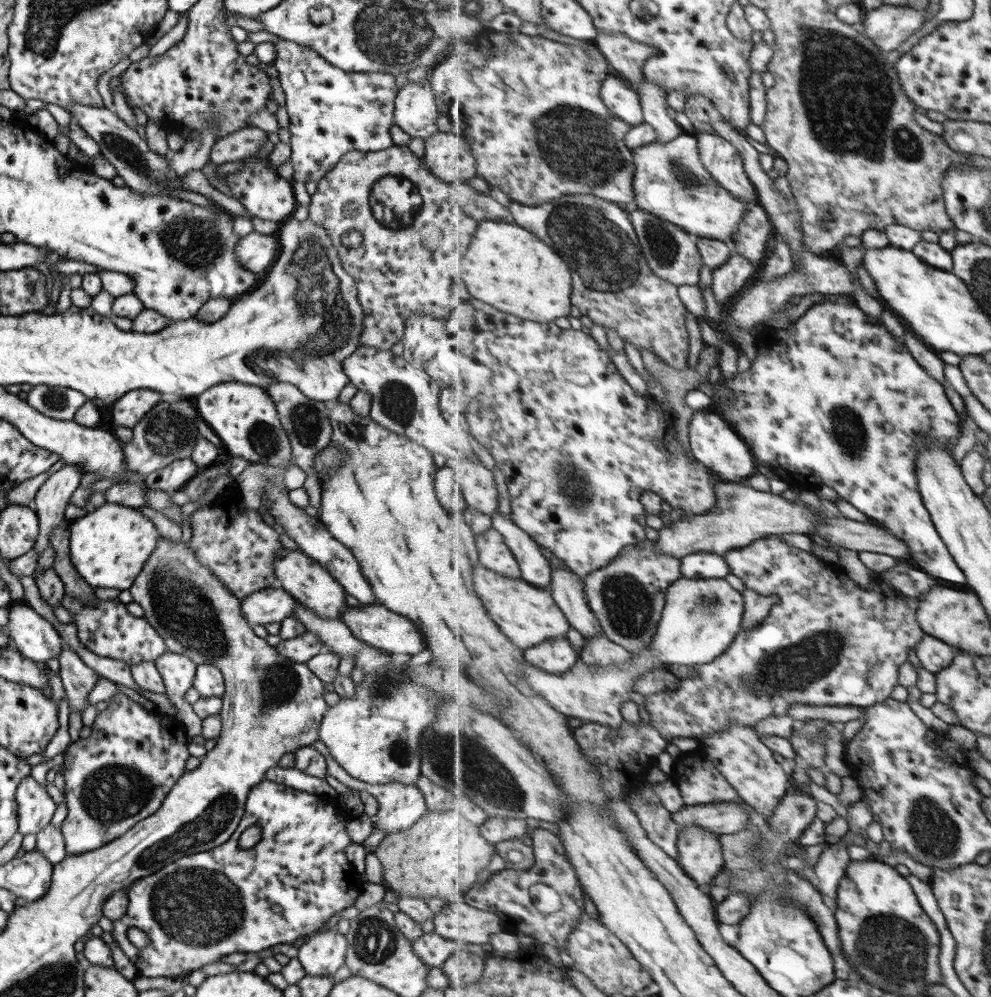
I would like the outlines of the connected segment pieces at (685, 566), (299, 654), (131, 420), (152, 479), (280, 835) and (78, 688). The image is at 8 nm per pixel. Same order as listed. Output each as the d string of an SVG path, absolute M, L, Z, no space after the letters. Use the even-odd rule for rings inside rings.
M694 552L681 559L681 563L685 578L725 578L732 573L724 556L714 552Z
M308 630L295 638L280 639L274 649L279 656L297 663L305 663L312 656L324 651L322 641Z
M138 388L138 390L126 392L111 403L113 427L121 426L132 429L159 401L161 401L161 394L154 390Z
M182 458L145 475L144 484L149 489L171 494L180 490L188 480L196 475L196 472L196 464L190 458Z
M262 779L261 783L252 786L245 800L243 815L241 816L238 826L229 838L219 846L206 850L205 852L196 852L189 856L183 856L166 864L164 867L157 869L157 872L134 880L131 886L127 889L128 904L125 914L112 921L113 930L112 938L121 949L121 952L127 956L129 962L136 968L137 976L146 976L147 978L155 976L166 976L181 978L190 974L192 970L201 968L204 964L215 962L221 956L226 954L233 954L233 952L259 952L265 950L275 944L287 944L293 942L296 938L309 936L314 934L328 918L340 910L353 906L356 898L363 890L363 881L359 874L353 873L343 848L353 843L347 837L347 832L343 829L344 818L339 815L339 810L334 801L324 796L311 795L307 792L297 791L281 784L276 784ZM250 826L257 826L260 828L261 840L247 850L241 850L237 845L240 834ZM131 926L139 928L147 935L149 944L142 948L137 948L129 943L126 937L126 932Z
M60 636L60 651L57 656L61 679L68 700L68 711L82 712L86 704L88 692L95 686L100 676L80 659L80 656L69 648L66 640Z

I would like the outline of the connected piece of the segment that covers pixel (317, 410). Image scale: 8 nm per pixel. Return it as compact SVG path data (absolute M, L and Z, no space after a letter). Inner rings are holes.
M274 383L266 386L265 392L273 401L275 412L277 412L277 420L281 422L281 427L285 429L289 439L292 452L292 462L297 465L305 474L302 487L306 490L308 496L308 504L316 508L316 515L320 514L320 484L312 469L312 458L330 444L332 428L329 426L329 420L325 418L327 414L327 403L311 400L306 395L301 394L293 385L287 383Z

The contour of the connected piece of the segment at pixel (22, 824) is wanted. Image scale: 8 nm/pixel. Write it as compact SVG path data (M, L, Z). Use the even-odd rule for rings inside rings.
M25 776L17 785L14 798L19 835L37 835L52 820L56 805L31 776Z

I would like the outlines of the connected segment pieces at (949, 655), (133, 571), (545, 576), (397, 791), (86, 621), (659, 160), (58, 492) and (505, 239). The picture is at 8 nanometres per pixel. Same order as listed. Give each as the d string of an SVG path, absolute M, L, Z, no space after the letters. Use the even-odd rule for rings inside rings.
M925 633L915 648L922 666L933 674L947 668L955 658L955 650L947 641Z
M105 502L69 522L69 561L92 588L128 590L145 560L151 556L157 531L138 508Z
M501 512L492 514L493 529L497 529L505 537L505 542L512 549L517 558L522 578L529 584L542 589L549 588L552 583L553 569L550 561L543 556L539 543L523 530L510 516L503 516Z
M315 740L315 742L311 744L311 747L313 747L316 752L319 752L319 754L325 758L327 775L332 776L346 788L363 792L365 796L370 795L375 798L377 801L377 814L375 814L375 819L377 820L374 820L373 824L375 824L377 829L383 831L385 835L409 829L409 827L411 827L411 825L413 825L413 823L415 823L415 821L417 821L422 814L427 811L426 806L424 805L423 795L421 795L419 789L417 789L414 785L403 785L401 783L393 782L375 785L366 784L365 782L350 777L343 770L341 770L321 740Z
M64 595L60 602L63 608L75 614L76 637L89 652L103 658L122 660L129 666L154 660L166 651L164 640L153 630L143 617L133 617L127 613L125 604L118 599L92 600L88 604L80 604L78 600Z
M683 132L671 142L654 141L633 151L636 161L634 208L672 222L689 234L730 244L752 205L725 190L713 178L702 163L695 134Z
M65 464L51 473L34 494L38 533L33 551L41 555L50 546L51 531L65 520L63 512L72 492L78 487L81 470L74 464Z
M483 221L466 254L465 284L475 298L501 308L503 312L542 323L551 324L556 318L567 318L571 312L571 270L561 256L533 232L513 224Z

